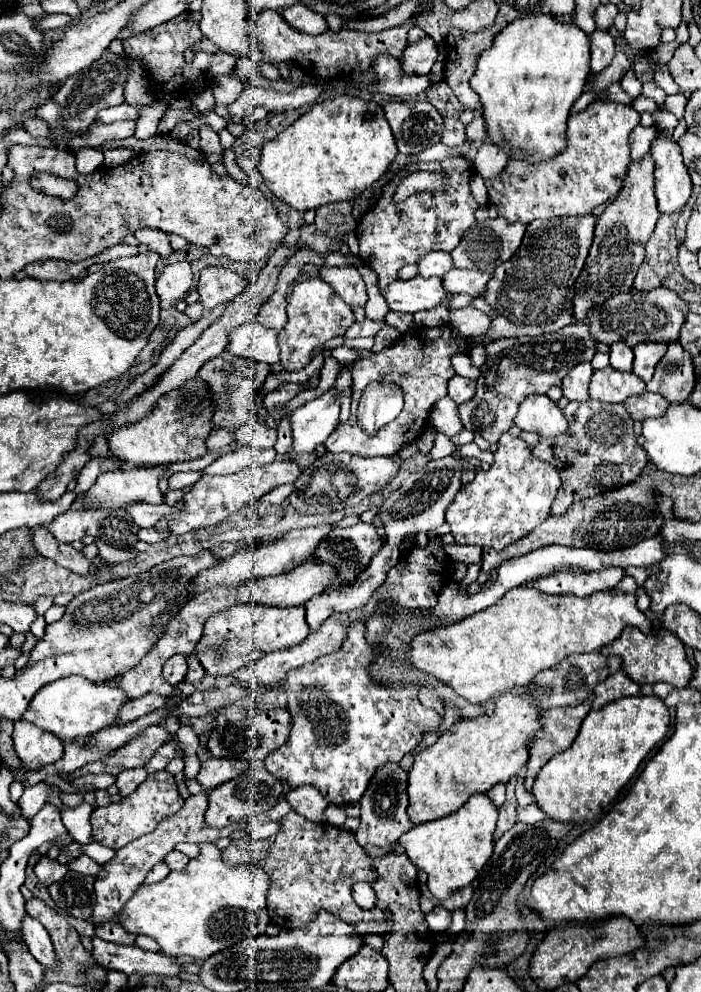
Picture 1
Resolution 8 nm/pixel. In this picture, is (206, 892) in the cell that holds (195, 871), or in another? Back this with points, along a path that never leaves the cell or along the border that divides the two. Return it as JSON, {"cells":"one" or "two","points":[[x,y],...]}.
{"cells":"one","points":[[206,880]]}

